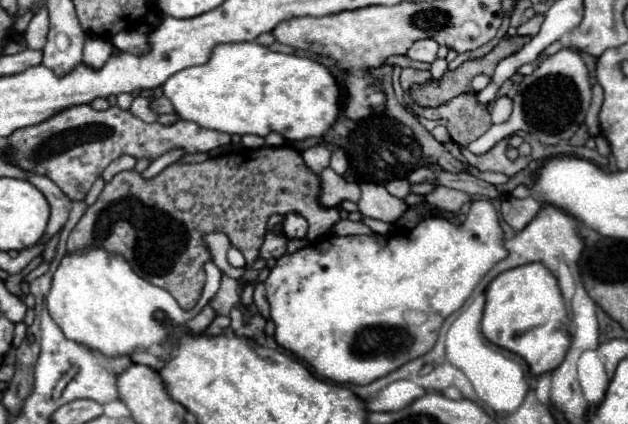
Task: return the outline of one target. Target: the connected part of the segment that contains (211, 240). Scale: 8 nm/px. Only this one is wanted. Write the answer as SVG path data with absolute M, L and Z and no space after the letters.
M206 233L204 235L204 245L212 255L212 263L226 273L228 277L234 277L234 273L244 273L244 269L236 269L227 261L227 252L231 248L231 243L224 233Z

